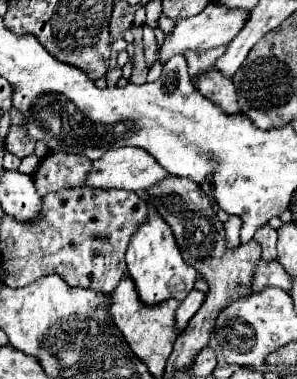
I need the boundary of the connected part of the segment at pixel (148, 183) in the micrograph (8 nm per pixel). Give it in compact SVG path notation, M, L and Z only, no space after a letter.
M121 147L107 151L107 155L93 163L87 185L145 193L155 183L167 179L167 175L169 173L163 171L147 151L139 147Z

